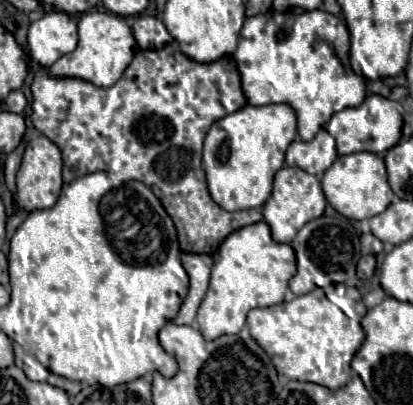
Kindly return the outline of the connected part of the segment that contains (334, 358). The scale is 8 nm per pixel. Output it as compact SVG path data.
M343 283L325 288L315 284L315 290L294 296L291 302L253 308L247 314L253 340L269 354L277 372L289 380L315 382L327 388L345 386L349 382L349 362L365 338L361 320L367 309L360 292Z

